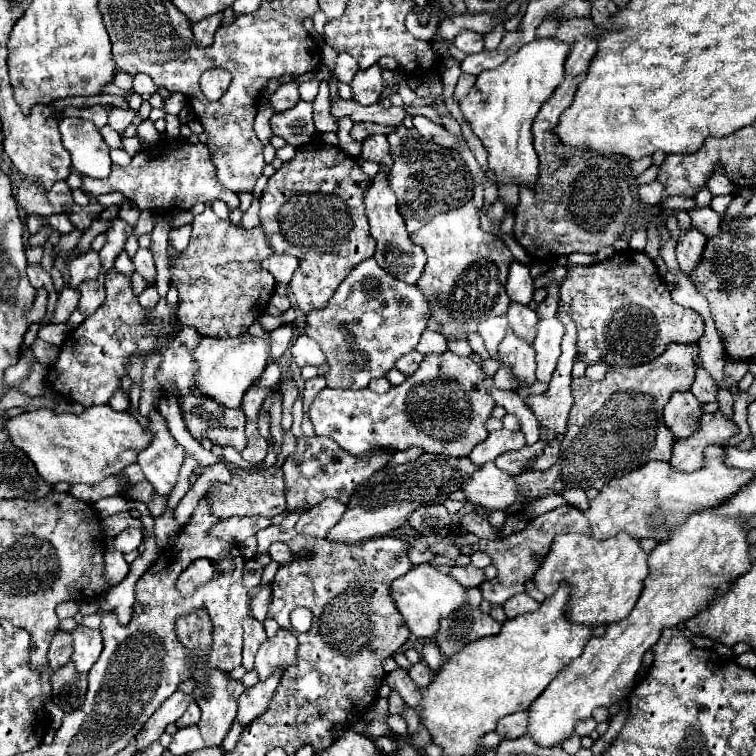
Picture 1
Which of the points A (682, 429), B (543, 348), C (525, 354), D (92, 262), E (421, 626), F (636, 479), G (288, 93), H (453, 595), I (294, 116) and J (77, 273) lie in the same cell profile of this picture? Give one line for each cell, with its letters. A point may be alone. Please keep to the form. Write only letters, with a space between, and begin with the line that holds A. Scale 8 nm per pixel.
A
B
C
D J
E H
F
G
I

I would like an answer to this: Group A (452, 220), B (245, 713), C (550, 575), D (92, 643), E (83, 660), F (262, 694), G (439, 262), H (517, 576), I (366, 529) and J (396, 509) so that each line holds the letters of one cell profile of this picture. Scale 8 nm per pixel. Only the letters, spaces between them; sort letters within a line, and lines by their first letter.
A G
B F
C
D E
H
I J

